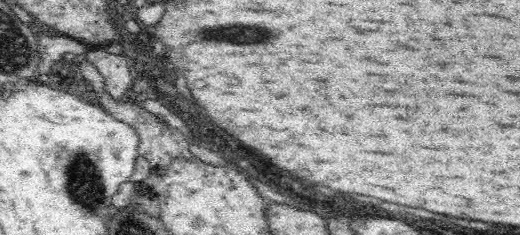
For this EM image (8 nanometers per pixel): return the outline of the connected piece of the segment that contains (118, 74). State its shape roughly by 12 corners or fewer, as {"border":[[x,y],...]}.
{"border":[[103,48],[82,58],[97,69],[115,102],[130,101],[127,53]]}

